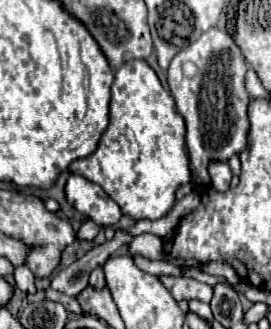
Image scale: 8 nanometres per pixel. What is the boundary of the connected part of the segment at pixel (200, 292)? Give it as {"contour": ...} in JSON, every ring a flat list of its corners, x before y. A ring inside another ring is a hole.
{"contour":[[160,275,160,281,162,285,170,291,170,295,176,299,176,301,190,301,190,299,200,299,204,303,208,303,212,299,212,287,206,285,206,283,200,283,192,277,172,277,172,275]]}

